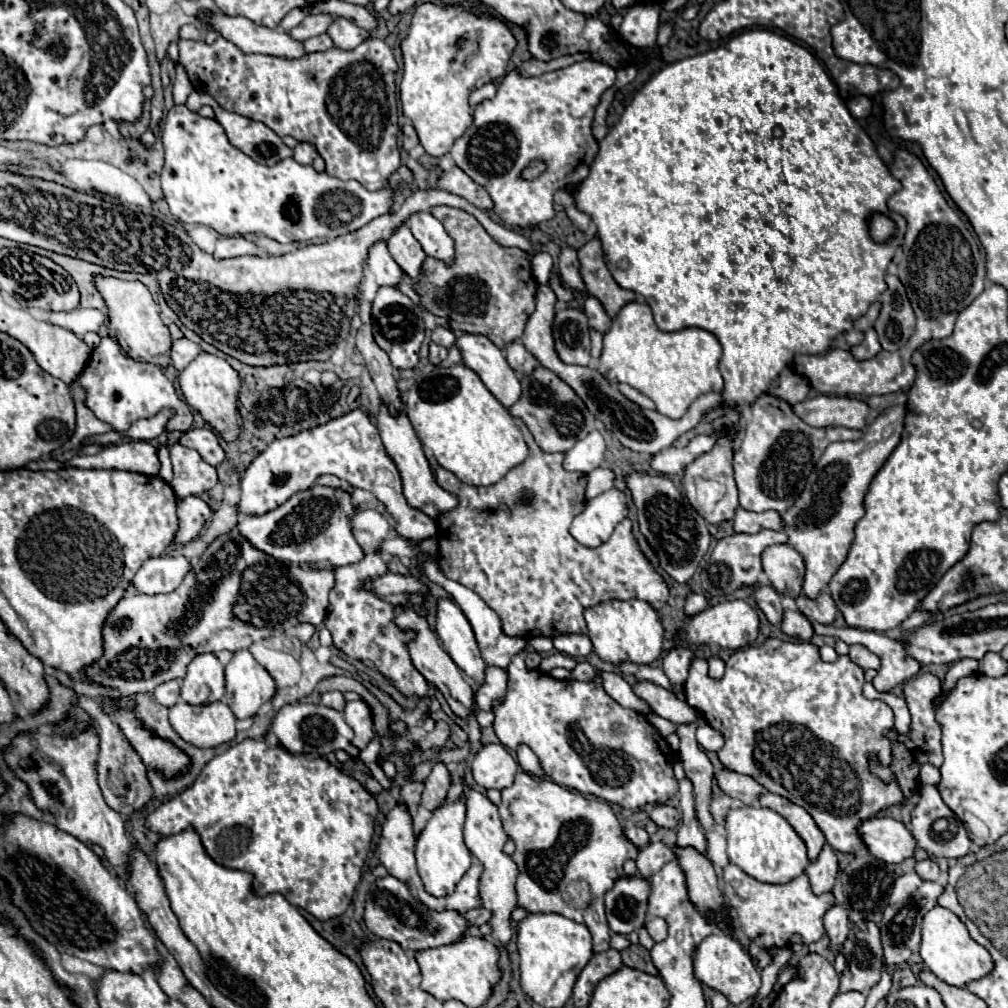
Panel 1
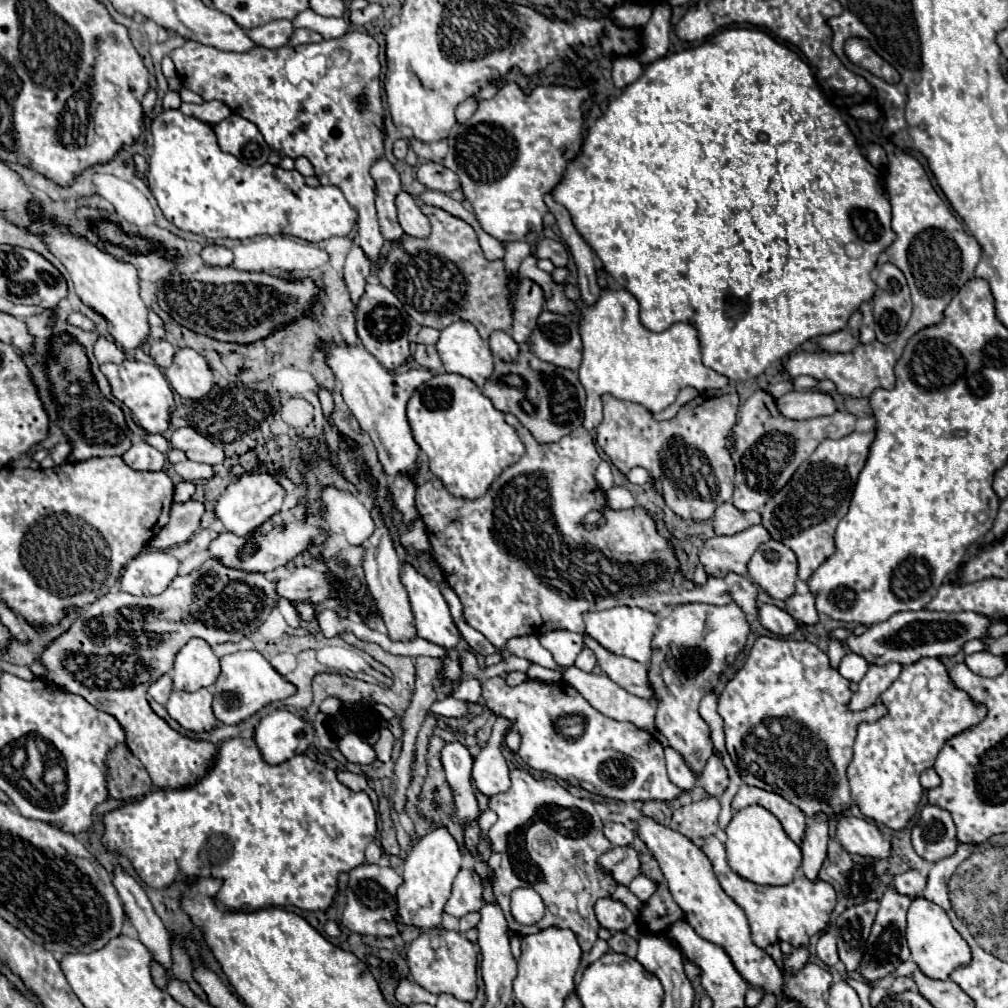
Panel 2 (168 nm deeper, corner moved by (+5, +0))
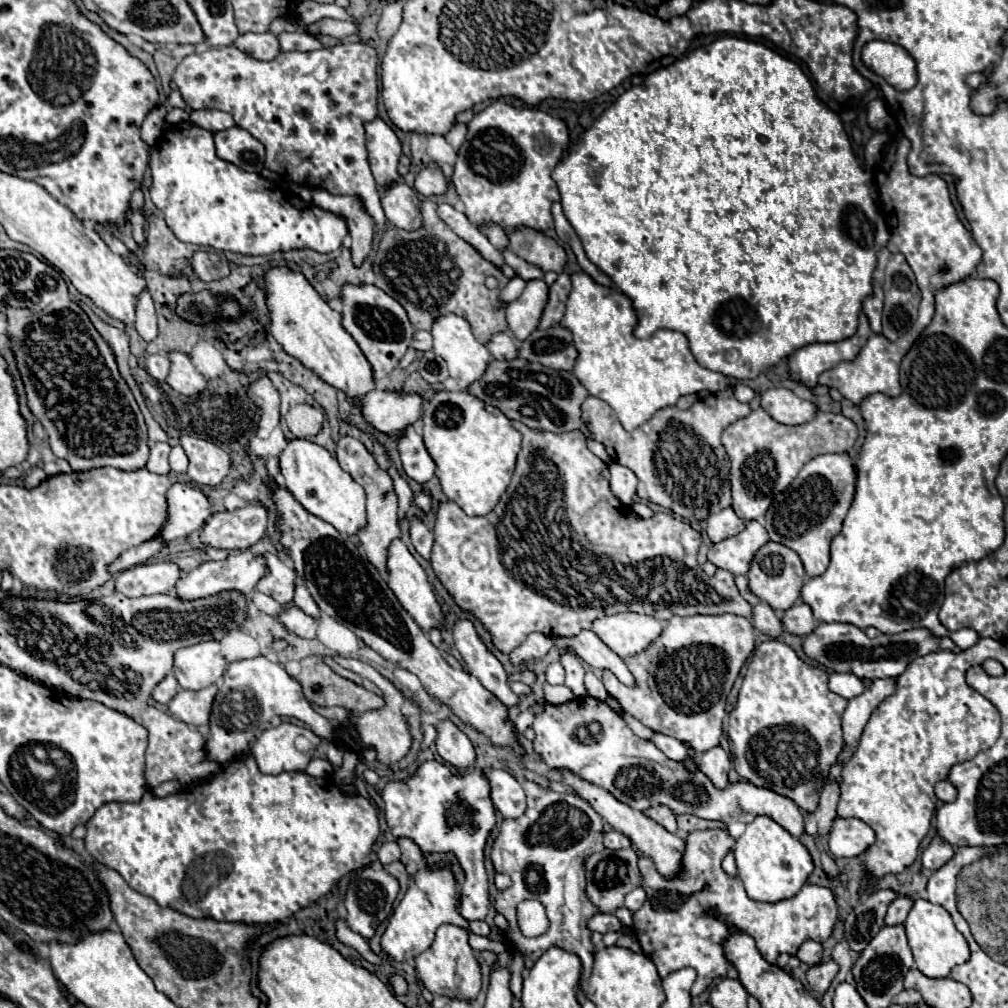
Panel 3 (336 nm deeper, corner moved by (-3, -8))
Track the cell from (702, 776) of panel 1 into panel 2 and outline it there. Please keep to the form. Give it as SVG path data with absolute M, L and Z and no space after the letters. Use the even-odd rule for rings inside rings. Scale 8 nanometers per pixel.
M679 604L659 620L659 630L653 636L653 656L649 668L649 682L659 696L657 730L669 740L685 762L689 762L695 776L701 776L707 758L713 754L709 726L699 716L699 702L711 690L727 664L733 664L737 654L745 648L749 624L745 612L735 604Z

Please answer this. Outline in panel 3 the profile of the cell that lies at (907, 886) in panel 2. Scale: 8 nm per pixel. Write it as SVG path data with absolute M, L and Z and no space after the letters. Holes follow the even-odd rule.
M899 896L887 910L887 916L885 916L885 924L887 926L895 926L895 924L903 924L909 910L913 906L913 898L907 898L907 896Z

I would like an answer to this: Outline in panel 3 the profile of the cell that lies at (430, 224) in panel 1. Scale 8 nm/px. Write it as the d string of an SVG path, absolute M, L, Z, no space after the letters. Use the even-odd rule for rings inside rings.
M405 182L391 184L381 194L381 206L387 220L403 230L417 230L421 226L421 210L417 192Z

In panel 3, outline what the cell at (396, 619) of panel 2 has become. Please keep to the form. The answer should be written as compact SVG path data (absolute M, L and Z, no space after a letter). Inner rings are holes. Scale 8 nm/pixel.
M341 436L339 442L337 442L337 462L341 464L341 468L345 472L349 472L353 476L353 480L357 484L361 484L367 492L367 524L359 530L359 540L365 548L365 554L369 558L369 562L379 568L379 570L385 570L385 562L387 562L387 546L391 544L393 538L399 538L401 536L401 530L399 530L399 524L397 524L397 494L393 490L393 482L391 482L391 476L381 470L375 462L375 458L367 452L367 448L351 438L351 436Z

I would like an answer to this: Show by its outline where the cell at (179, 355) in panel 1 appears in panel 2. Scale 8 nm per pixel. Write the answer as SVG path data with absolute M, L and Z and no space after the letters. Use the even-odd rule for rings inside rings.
M155 340L155 342L151 344L151 358L155 360L157 366L169 368L171 362L173 362L173 358L175 358L175 354L177 354L177 350L179 350L179 348L173 346L173 344L167 342L167 340Z

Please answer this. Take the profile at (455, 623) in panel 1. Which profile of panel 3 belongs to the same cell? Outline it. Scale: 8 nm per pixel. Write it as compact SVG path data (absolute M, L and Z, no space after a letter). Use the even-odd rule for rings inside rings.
M395 538L389 544L387 550L387 584L389 588L395 592L397 600L401 602L401 606L413 616L413 620L423 628L423 630L431 630L431 628L441 628L441 624L445 622L445 616L441 612L439 602L435 600L433 588L427 580L425 570L419 566L419 562L411 556L411 552L407 550L407 546L401 542L401 538Z

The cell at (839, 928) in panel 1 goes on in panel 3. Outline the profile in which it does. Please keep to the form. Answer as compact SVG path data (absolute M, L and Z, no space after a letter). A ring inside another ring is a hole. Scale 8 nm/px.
M833 960L821 962L821 964L817 964L817 966L811 966L811 968L807 970L807 982L809 982L811 990L817 992L819 996L823 996L823 994L827 992L829 984L833 982L837 970L839 970L839 964L833 962Z

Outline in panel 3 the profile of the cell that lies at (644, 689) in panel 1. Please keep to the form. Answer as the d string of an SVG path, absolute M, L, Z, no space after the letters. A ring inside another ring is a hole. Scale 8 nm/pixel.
M581 630L575 636L565 636L565 638L553 638L555 646L559 650L569 650L575 652L583 662L587 662L593 668L607 668L611 670L623 684L631 686L633 676L627 670L625 662L607 646L601 642L601 638L591 632L591 630Z

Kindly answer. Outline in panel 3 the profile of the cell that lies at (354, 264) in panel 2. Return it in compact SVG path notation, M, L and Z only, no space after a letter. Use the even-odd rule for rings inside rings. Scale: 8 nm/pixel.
M313 190L313 204L329 210L333 214L341 214L345 218L349 236L351 236L351 254L353 262L359 266L371 252L373 242L373 218L367 214L361 198L357 196L335 196L327 190Z

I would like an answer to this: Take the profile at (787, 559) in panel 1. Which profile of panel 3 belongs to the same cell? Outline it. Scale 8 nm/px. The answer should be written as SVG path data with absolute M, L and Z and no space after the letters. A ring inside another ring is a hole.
M767 542L765 546L761 546L757 550L757 554L753 556L753 562L749 566L749 572L747 572L749 592L753 592L759 600L767 602L773 610L787 610L799 598L799 592L803 586L803 576L807 576L805 568L803 568L799 556L791 548L777 544L777 542Z

